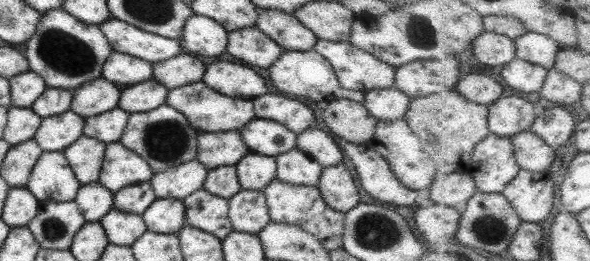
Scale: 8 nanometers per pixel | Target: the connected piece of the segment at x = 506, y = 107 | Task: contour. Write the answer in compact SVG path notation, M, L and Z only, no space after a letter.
M518 96L500 97L489 105L491 132L502 137L514 137L515 134L530 130L539 111L534 104Z

